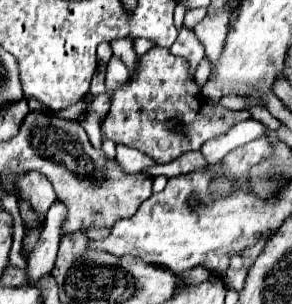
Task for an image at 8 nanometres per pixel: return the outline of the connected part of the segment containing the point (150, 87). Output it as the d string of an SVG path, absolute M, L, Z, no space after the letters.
M151 48L143 56L139 56L139 64L135 72L129 76L129 80L123 86L117 86L111 92L111 108L109 114L105 116L101 130L105 138L109 140L119 140L119 144L125 144L129 148L135 148L149 158L153 158L157 164L165 164L181 156L183 152L189 150L199 150L203 142L225 134L233 124L247 120L249 112L247 110L227 110L223 106L211 106L205 102L203 94L195 86L193 78L189 78L189 62L183 56L173 56L169 54L167 48Z

